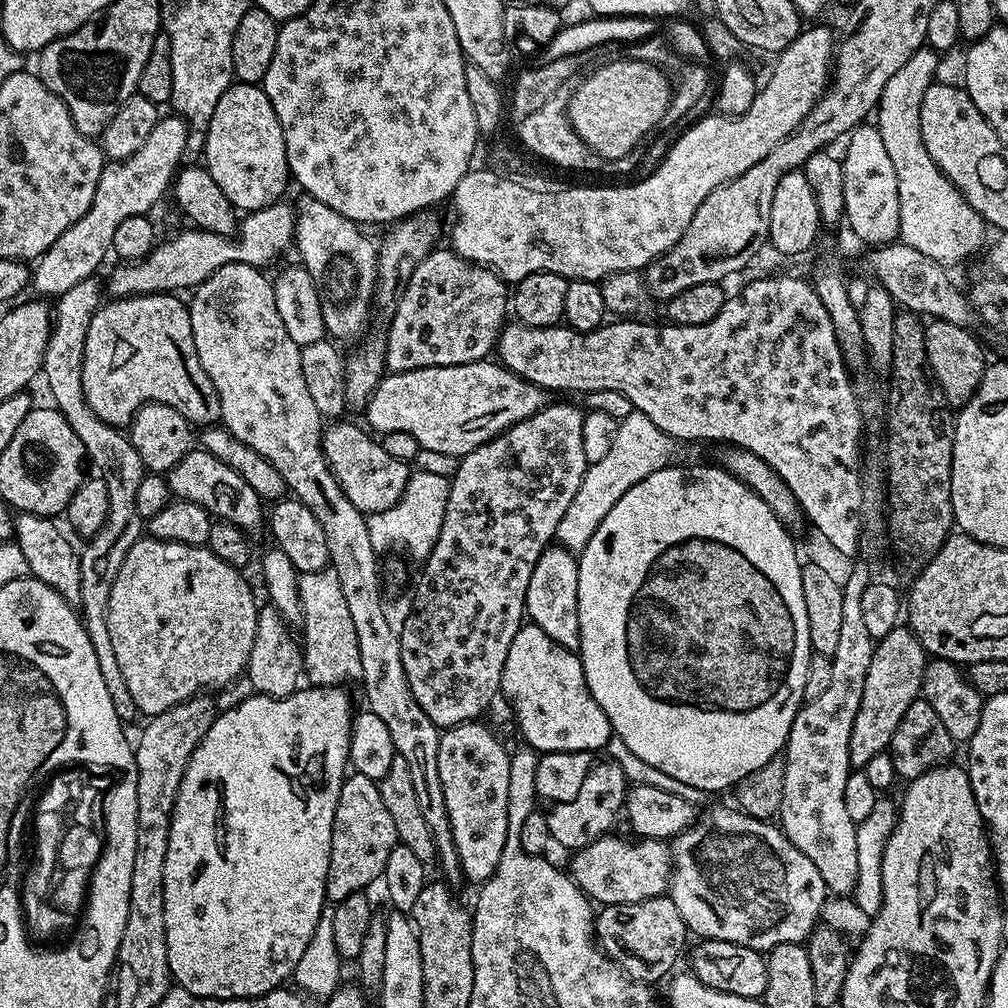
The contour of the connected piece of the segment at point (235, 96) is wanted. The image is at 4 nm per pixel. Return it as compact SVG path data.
M236 82L233 83L231 88L226 90L226 94L222 94L222 98L218 98L218 106L214 110L214 118L210 118L210 126L208 131L204 133L202 159L205 160L203 160L203 163L206 165L208 173L214 178L214 182L218 182L218 186L222 186L222 194L226 194L226 198L230 198L232 207L237 210L243 210L245 213L257 212L259 208L269 208L271 204L277 203L283 197L280 195L283 194L284 187L290 184L290 173L286 162L286 142L282 138L282 126L278 122L278 114L274 114L274 106L270 106L270 98L264 92L263 87Z

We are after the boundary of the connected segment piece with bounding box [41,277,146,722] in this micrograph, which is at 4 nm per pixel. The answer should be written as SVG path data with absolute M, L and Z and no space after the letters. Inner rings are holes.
M97 277L83 279L78 282L72 290L66 290L64 295L57 297L54 304L53 324L51 336L47 340L46 350L44 351L43 366L41 368L43 379L46 378L48 388L52 394L53 405L57 407L60 413L66 418L70 428L74 430L74 434L78 435L85 448L85 455L89 463L94 464L98 470L99 479L106 482L107 494L110 496L108 503L107 520L104 526L95 533L85 544L86 548L81 549L80 569L82 570L81 577L81 593L80 593L80 617L84 621L84 629L87 632L87 637L90 638L94 654L97 655L99 670L102 672L102 678L106 678L106 690L110 690L110 698L114 702L114 708L121 722L129 722L134 718L137 719L138 713L134 698L130 698L130 690L126 690L126 678L122 678L122 670L118 667L118 660L115 657L114 646L111 645L110 630L108 624L108 610L110 592L114 586L114 579L118 576L118 571L121 570L122 564L126 560L127 554L130 552L130 547L134 546L134 542L140 540L144 534L144 519L137 512L137 494L138 488L141 485L142 478L146 475L146 469L142 458L138 455L138 450L135 450L131 439L121 430L113 427L111 424L102 422L92 410L85 400L85 394L82 390L82 358L85 354L86 333L90 328L90 321L94 314L100 308L104 295L103 285L99 284Z

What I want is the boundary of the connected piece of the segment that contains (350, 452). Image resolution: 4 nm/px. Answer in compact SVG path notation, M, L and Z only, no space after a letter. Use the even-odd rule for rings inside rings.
M332 422L324 428L324 457L342 486L346 498L365 514L390 510L402 498L410 475L410 468L405 461L386 454L383 443L373 438L363 427L356 424ZM368 436L369 437L368 437ZM376 439L376 440L371 440Z

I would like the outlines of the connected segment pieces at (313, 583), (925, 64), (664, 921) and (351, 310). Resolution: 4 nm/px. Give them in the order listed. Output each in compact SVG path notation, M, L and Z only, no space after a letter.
M327 568L301 573L298 578L298 594L302 608L302 651L307 683L313 687L339 687L352 680L359 681L362 664L358 636L354 633L354 622L351 621L337 572Z
M927 46L919 48L898 70L898 74L893 74L890 82L882 89L882 98L876 104L874 113L874 123L878 131L882 134L882 143L886 146L886 154L890 154L890 162L894 162L894 174L898 174L898 204L900 206L900 235L899 239L903 243L914 246L921 254L926 254L926 258L934 258L934 262L945 266L960 264L967 256L972 256L980 247L983 249L985 220L976 213L974 206L966 200L964 195L952 185L950 178L942 174L942 170L926 154L926 146L922 142L922 130L920 129L920 103L922 94L934 82L936 71L940 68L941 53L934 51Z
M668 894L633 904L603 905L594 919L597 945L624 969L630 979L649 986L655 985L655 980L663 981L677 967L676 959L690 939L686 922Z
M307 194L299 198L301 200L294 204L294 245L302 252L303 268L308 271L310 278L314 278L322 306L324 331L336 342L355 341L365 335L364 327L368 324L368 315L372 312L372 304L374 305L377 245L371 244L360 233L363 232L361 225L338 214L338 210L330 210L330 206Z

